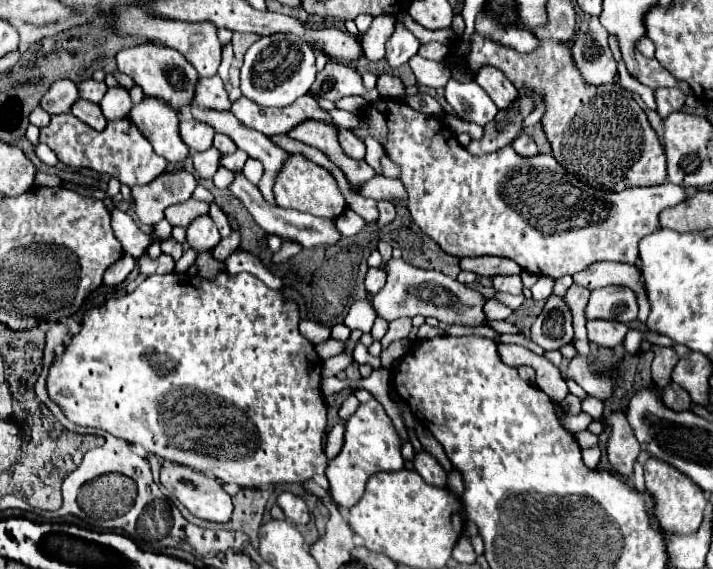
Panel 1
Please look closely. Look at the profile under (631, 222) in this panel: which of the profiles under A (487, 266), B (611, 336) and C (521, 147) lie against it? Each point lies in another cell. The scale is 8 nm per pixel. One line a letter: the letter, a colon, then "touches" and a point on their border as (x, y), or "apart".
A: touches (495, 255)
B: apart
C: touches (521, 153)

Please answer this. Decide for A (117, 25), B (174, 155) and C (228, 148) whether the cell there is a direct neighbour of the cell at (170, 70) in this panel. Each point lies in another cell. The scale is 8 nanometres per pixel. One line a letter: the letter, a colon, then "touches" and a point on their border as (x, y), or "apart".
A: touches (179, 52)
B: touches (163, 100)
C: apart

